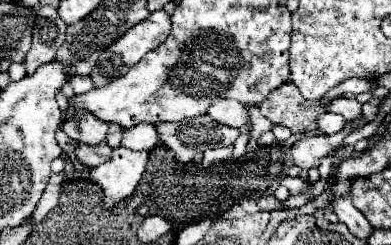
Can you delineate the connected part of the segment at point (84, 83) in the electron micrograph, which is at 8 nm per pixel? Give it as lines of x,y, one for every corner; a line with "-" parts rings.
73,75
71,79
69,79
69,83
73,85
73,91
75,91
75,95
81,95
81,93
87,93
89,89
93,89
93,81
91,81
91,77
81,77
81,75

